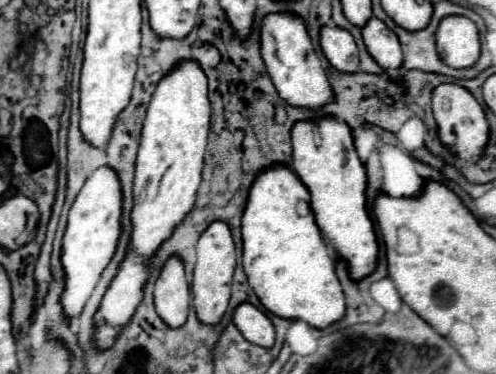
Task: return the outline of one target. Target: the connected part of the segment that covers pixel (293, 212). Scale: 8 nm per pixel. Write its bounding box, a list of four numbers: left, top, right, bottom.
[241,164,345,328]

